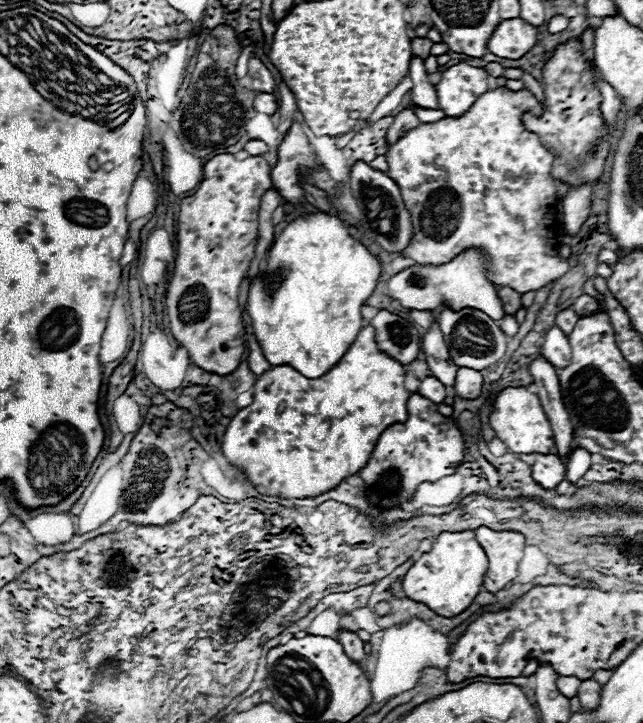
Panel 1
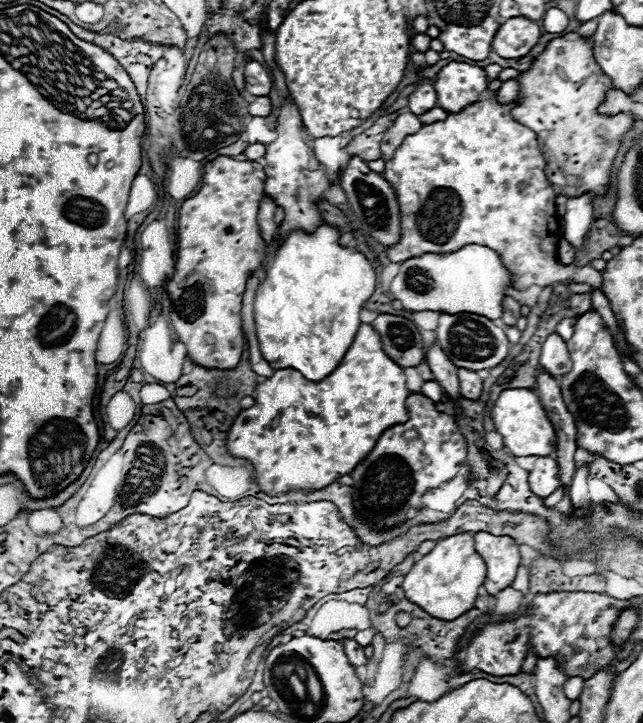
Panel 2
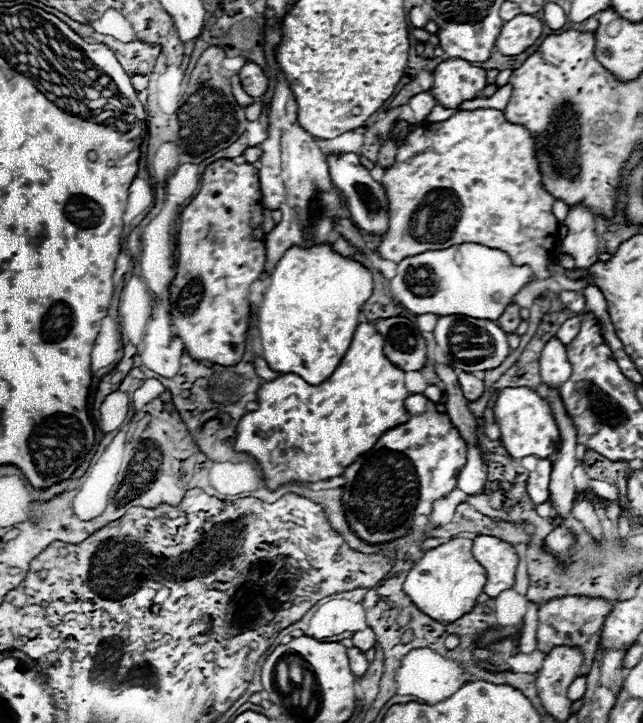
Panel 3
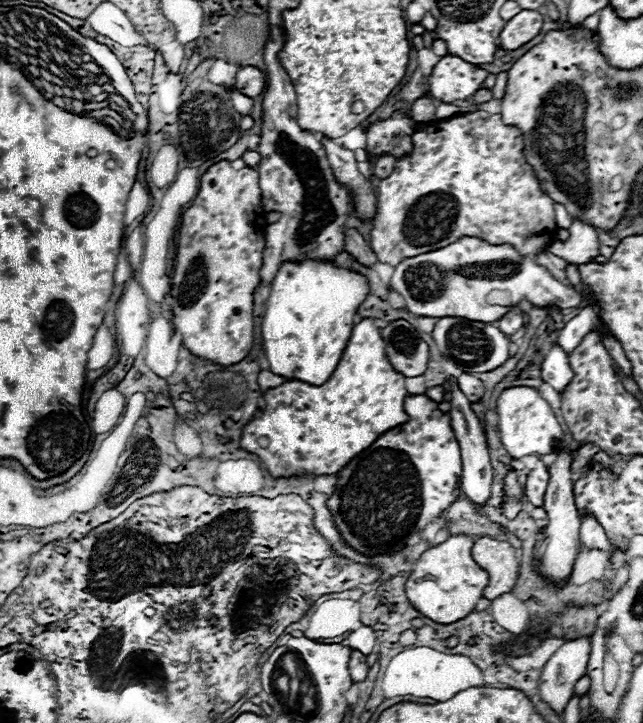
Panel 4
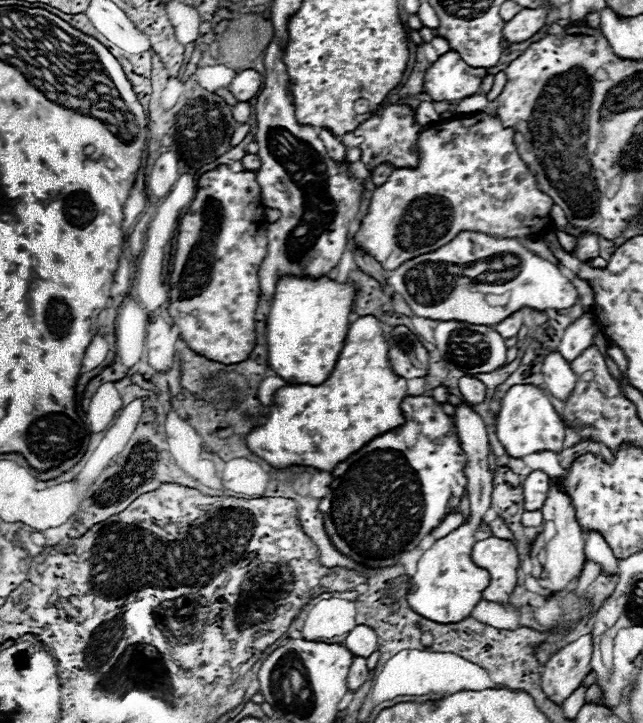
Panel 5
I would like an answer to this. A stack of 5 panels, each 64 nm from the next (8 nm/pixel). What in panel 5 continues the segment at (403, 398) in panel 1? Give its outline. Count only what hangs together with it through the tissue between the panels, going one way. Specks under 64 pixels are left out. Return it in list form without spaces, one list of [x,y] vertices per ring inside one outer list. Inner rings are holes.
[[[360,316],[350,324],[344,348],[336,360],[336,366],[330,378],[320,386],[310,384],[288,384],[274,394],[272,412],[266,418],[266,424],[254,428],[248,434],[248,448],[264,458],[272,466],[292,466],[304,464],[316,470],[332,472],[340,460],[346,460],[352,452],[360,450],[368,440],[380,436],[380,432],[388,432],[388,428],[396,428],[396,424],[404,424],[404,414],[400,410],[400,402],[406,396],[406,380],[392,372],[388,362],[388,342],[384,338],[384,330],[378,318]]]

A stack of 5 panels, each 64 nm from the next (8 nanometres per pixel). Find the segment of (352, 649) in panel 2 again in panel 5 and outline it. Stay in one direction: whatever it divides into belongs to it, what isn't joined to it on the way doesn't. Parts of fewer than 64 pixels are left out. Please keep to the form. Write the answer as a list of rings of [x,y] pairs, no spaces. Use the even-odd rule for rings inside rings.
[[[354,656],[354,662],[350,666],[350,672],[348,672],[348,690],[356,692],[366,680],[368,680],[368,674],[370,670],[366,668],[366,658],[360,658],[360,656]]]

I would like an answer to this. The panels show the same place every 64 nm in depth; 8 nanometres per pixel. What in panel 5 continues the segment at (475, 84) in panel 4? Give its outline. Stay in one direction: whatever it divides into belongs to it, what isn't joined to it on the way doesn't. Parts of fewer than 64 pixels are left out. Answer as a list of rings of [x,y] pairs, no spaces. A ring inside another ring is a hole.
[[[446,52],[442,54],[424,74],[424,92],[436,100],[436,102],[454,102],[454,100],[462,100],[464,96],[472,96],[472,92],[478,92],[482,78],[488,72],[484,68],[472,68],[468,66],[458,52]]]

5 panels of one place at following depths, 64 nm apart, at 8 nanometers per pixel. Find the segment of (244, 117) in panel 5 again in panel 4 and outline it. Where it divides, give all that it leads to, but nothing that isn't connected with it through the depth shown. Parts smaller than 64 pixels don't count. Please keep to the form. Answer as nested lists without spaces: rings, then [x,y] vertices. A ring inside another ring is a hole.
[[[232,88],[232,102],[234,102],[236,112],[240,112],[240,116],[248,116],[248,112],[252,110],[252,104],[254,104],[254,100],[252,100],[252,98],[242,96],[242,94],[240,94],[240,92],[236,92],[234,88]]]

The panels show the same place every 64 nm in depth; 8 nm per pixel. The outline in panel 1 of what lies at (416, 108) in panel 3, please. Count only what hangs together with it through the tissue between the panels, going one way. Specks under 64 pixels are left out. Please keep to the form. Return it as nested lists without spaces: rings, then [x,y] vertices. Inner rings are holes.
[[[412,56],[412,64],[410,64],[410,78],[414,80],[414,88],[410,92],[410,106],[418,106],[418,108],[438,108],[438,96],[436,96],[436,88],[430,82],[424,62],[416,56]]]

